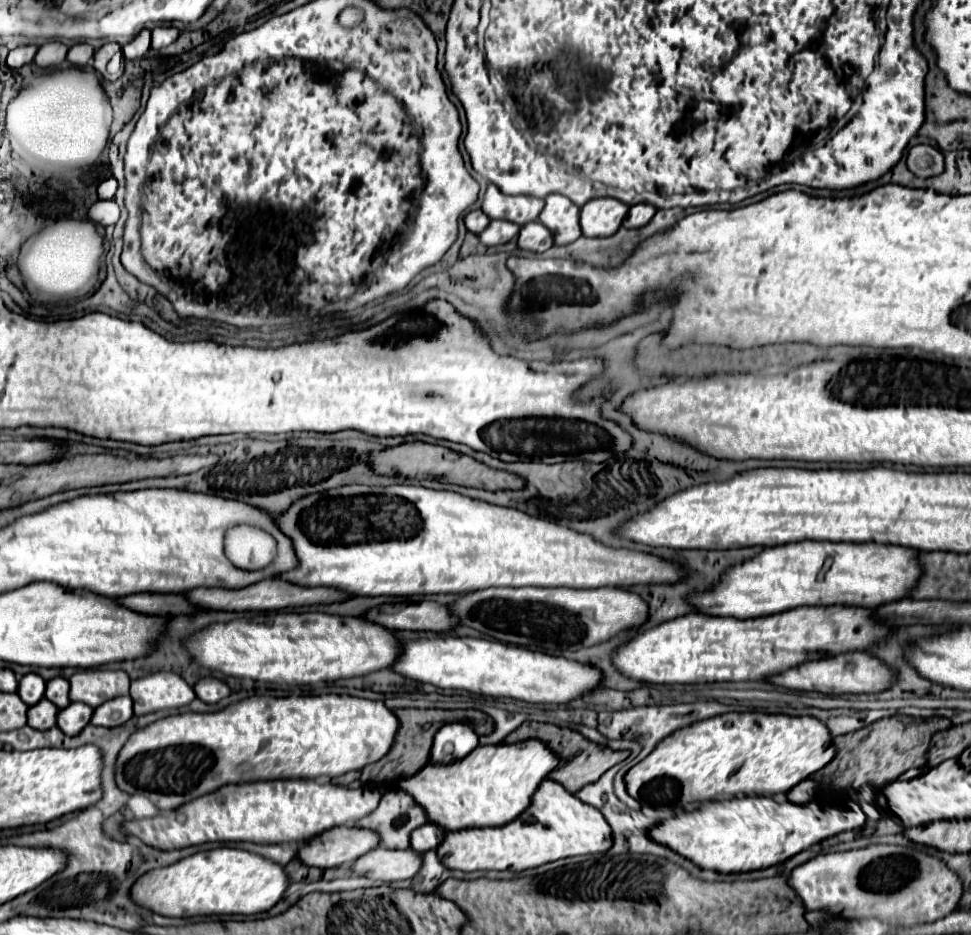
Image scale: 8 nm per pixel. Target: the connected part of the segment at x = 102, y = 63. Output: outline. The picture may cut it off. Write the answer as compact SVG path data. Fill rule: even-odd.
M107 43L99 51L95 51L93 67L103 75L103 79L117 81L123 75L123 67L125 67L125 57L123 57L121 45Z

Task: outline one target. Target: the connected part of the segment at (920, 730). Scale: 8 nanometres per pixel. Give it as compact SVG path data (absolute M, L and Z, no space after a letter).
M893 715L881 721L871 723L869 727L863 727L855 733L847 733L843 737L835 737L837 755L835 759L825 765L819 773L813 773L811 779L819 785L829 785L831 791L845 791L855 789L859 791L863 785L883 787L885 783L895 781L901 773L905 773L911 767L923 767L925 755L931 743L933 733L951 727L951 721L947 717L909 717L909 715Z

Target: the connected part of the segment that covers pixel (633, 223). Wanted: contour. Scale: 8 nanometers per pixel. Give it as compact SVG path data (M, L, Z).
M649 203L633 205L633 207L629 207L629 213L627 213L625 221L623 221L623 227L627 227L627 229L643 227L643 225L647 225L647 223L653 219L655 211L657 211L657 209L655 209L653 205L649 205Z

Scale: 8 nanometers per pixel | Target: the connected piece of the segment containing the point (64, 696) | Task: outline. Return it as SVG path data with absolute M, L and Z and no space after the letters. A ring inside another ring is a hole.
M55 677L51 681L47 681L47 689L45 689L45 697L55 703L59 709L65 709L71 701L69 701L69 681L63 677Z

